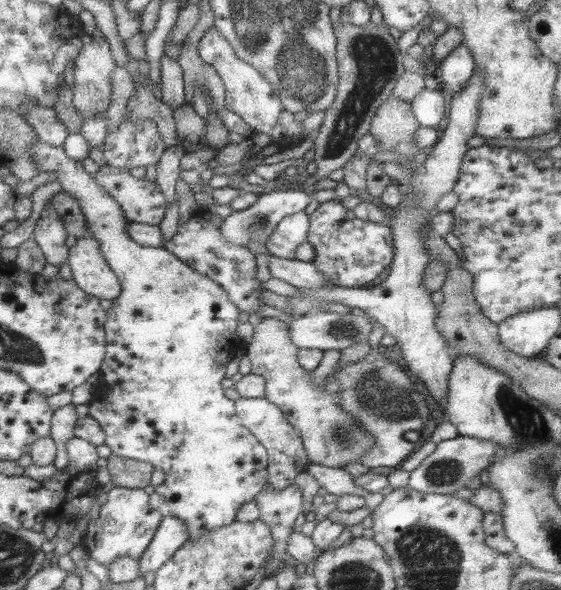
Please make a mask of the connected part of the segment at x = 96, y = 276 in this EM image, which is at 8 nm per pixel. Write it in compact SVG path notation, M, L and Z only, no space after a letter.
M80 237L70 248L68 264L77 284L90 295L114 301L122 293L122 282L105 258L101 242Z

